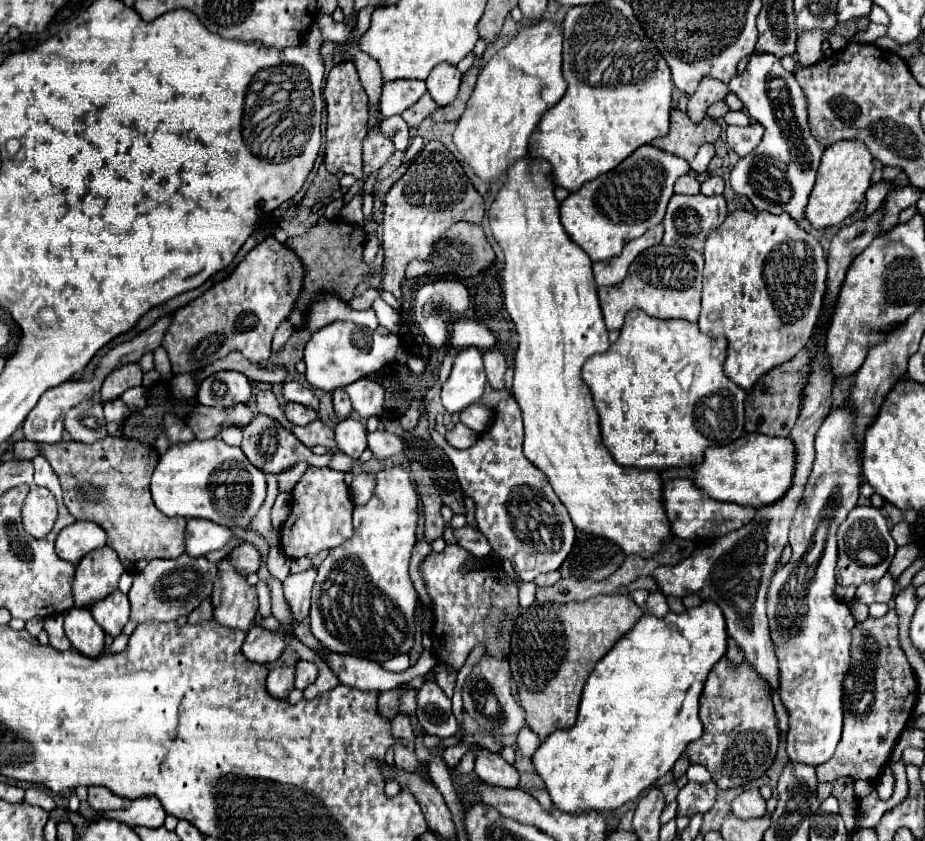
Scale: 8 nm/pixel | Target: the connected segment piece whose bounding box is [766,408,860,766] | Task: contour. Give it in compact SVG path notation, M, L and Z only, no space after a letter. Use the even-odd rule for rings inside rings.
M846 408L832 410L824 424L820 426L816 434L816 458L812 472L806 482L806 492L802 496L802 504L798 506L798 512L794 514L792 526L790 526L790 546L792 546L792 558L788 564L778 568L770 580L768 588L768 620L770 620L770 636L774 638L776 658L780 666L780 698L788 712L788 744L786 752L788 758L794 762L804 764L824 764L834 756L834 750L840 742L842 732L842 682L846 678L846 672L850 668L850 632L854 628L854 618L850 614L848 604L838 600L834 596L834 566L838 556L838 526L846 520L848 512L856 506L856 500L860 496L860 450L854 438L854 416Z

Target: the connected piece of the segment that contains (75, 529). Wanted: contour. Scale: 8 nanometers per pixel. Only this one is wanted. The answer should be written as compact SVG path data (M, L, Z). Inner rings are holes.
M74 522L66 526L56 540L56 552L62 560L78 564L88 552L106 544L106 532L94 522Z

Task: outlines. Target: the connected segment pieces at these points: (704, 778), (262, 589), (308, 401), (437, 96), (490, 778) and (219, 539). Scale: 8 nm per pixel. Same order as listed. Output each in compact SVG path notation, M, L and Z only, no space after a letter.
M690 764L686 776L692 782L708 782L710 780L710 772L702 764Z
M258 582L256 590L258 590L259 600L258 614L260 616L270 616L270 590L268 590L268 586L264 582Z
M288 382L288 384L284 384L284 398L290 400L290 402L306 404L306 406L312 408L312 410L320 410L320 400L318 400L318 396L316 396L310 388L306 388L306 386L298 384L298 382Z
M442 62L442 64L434 66L430 76L426 78L428 94L432 96L432 100L438 106L446 106L456 98L460 80L462 80L462 74L458 72L458 68L452 66L452 64Z
M472 744L470 750L478 750L474 772L482 782L502 788L518 788L520 782L518 770L512 764L508 764L500 754L492 754L478 744Z
M190 518L186 526L186 554L204 556L212 550L220 550L232 536L228 528L214 524L212 520Z

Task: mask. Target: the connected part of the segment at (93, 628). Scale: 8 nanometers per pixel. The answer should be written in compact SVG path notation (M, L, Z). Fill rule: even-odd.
M70 608L64 614L64 632L80 654L98 658L104 652L104 632L86 608Z

